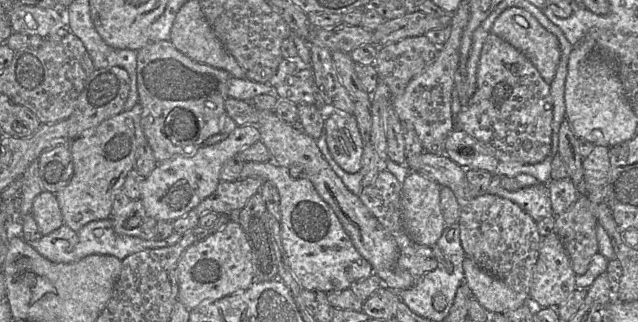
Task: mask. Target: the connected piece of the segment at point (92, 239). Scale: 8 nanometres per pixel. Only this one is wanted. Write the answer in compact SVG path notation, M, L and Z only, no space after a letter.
M111 218L92 221L77 231L73 231L64 223L48 235L41 236L38 240L27 242L40 255L53 263L73 263L88 255L112 255L122 261L127 256L145 250L170 247L178 243L182 235L174 232L162 241L145 240L138 237L120 235L114 231Z

